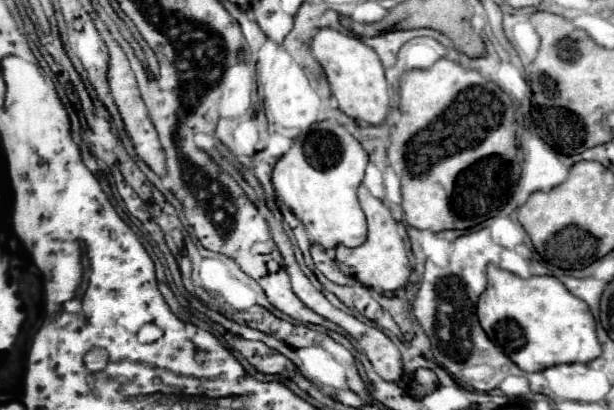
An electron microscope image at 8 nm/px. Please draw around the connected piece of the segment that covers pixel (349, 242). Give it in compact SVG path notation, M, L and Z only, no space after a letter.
M321 121L309 127L307 133L301 133L293 147L277 161L273 169L273 185L281 201L299 217L309 233L311 243L321 245L323 249L331 249L337 245L345 247L359 247L367 239L367 223L363 217L363 209L357 201L357 187L363 181L365 167L369 163L367 153L363 151L361 143L341 125L335 121Z

